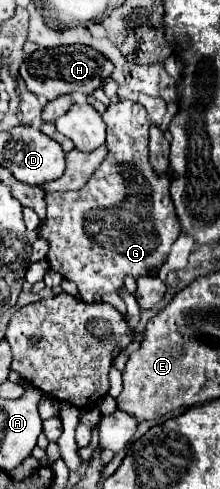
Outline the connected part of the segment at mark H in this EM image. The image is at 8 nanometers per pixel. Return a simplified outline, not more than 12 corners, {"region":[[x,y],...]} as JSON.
{"region":[[84,44],[36,50],[20,66],[46,100],[92,96],[112,62]]}

